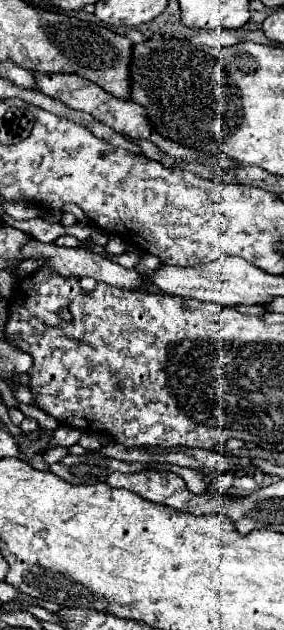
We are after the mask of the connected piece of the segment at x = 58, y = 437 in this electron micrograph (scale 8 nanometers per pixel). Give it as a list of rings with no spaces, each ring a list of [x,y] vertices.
[[[59,426],[59,428],[55,430],[55,436],[53,436],[51,442],[49,442],[49,448],[51,448],[51,446],[73,446],[73,444],[79,442],[81,434],[83,434],[83,432],[81,432],[79,428]]]

